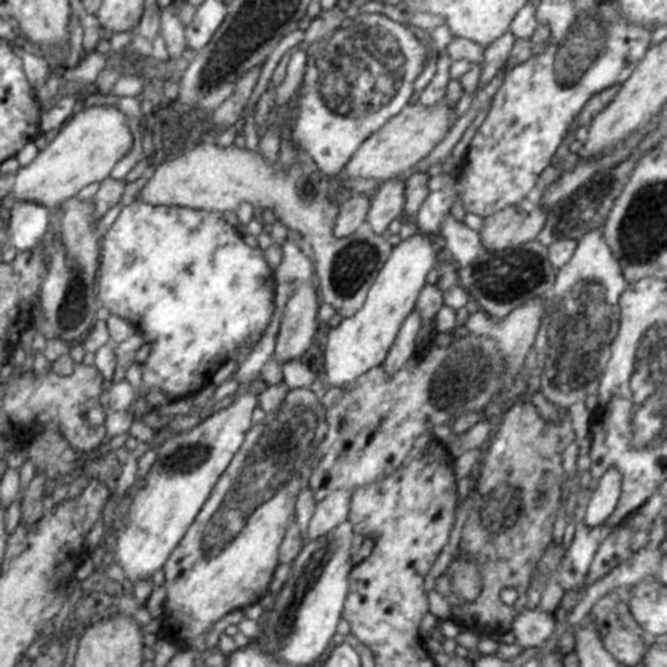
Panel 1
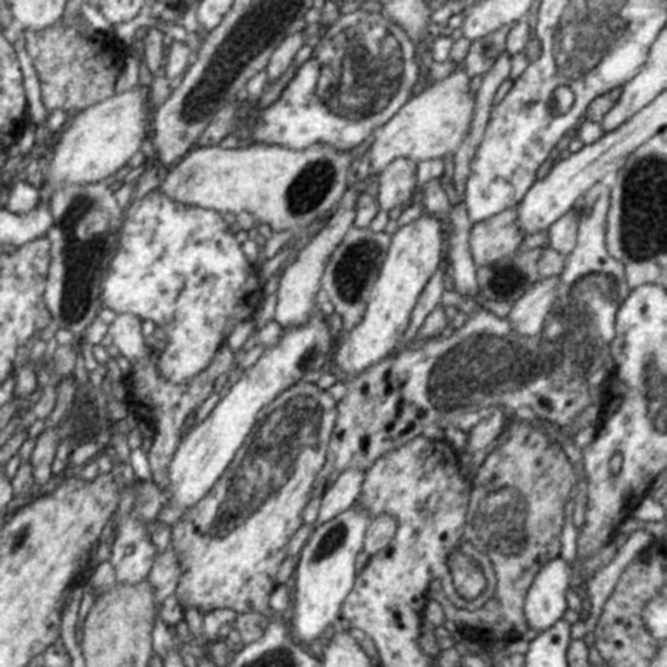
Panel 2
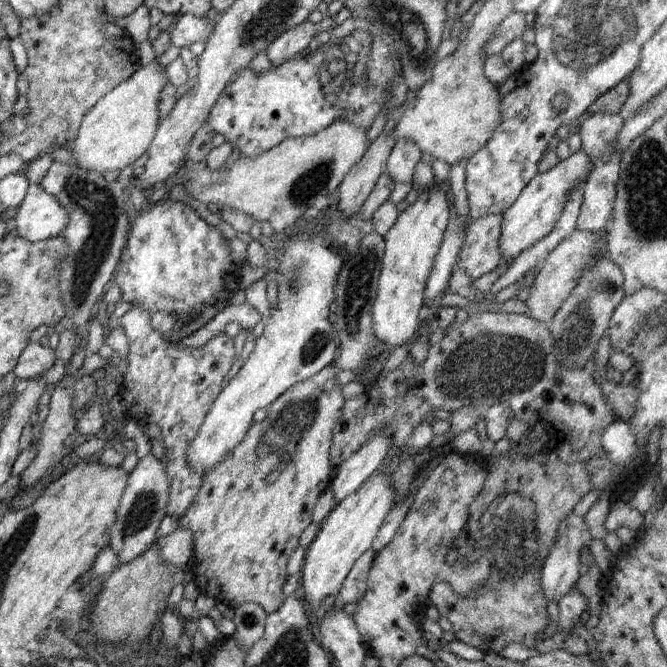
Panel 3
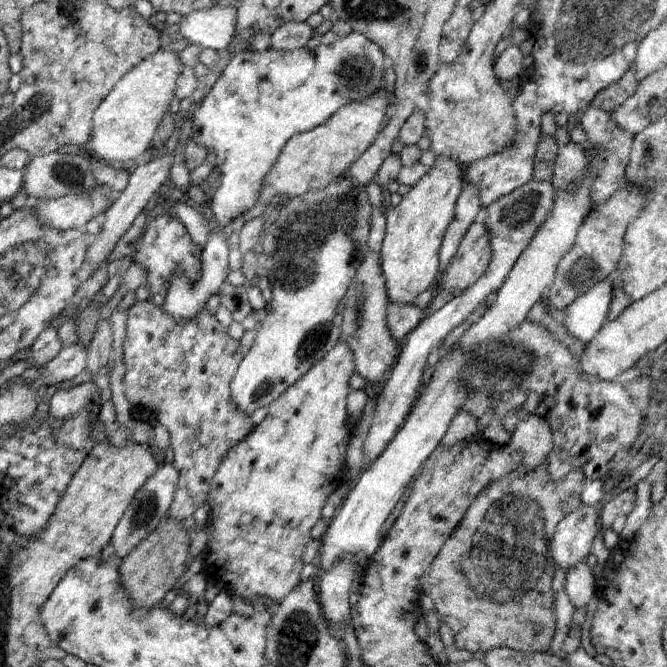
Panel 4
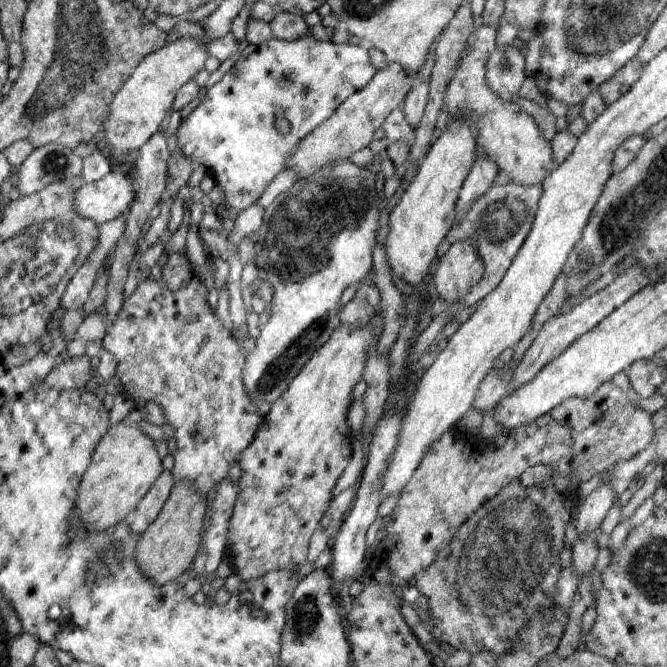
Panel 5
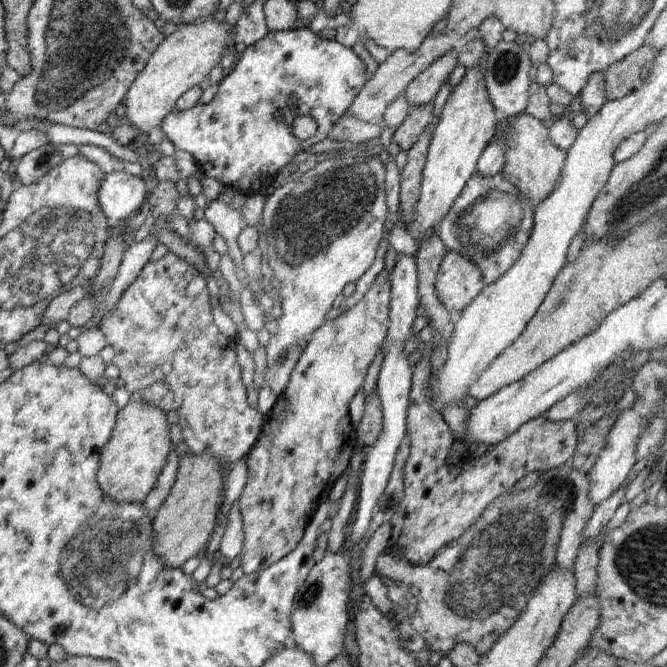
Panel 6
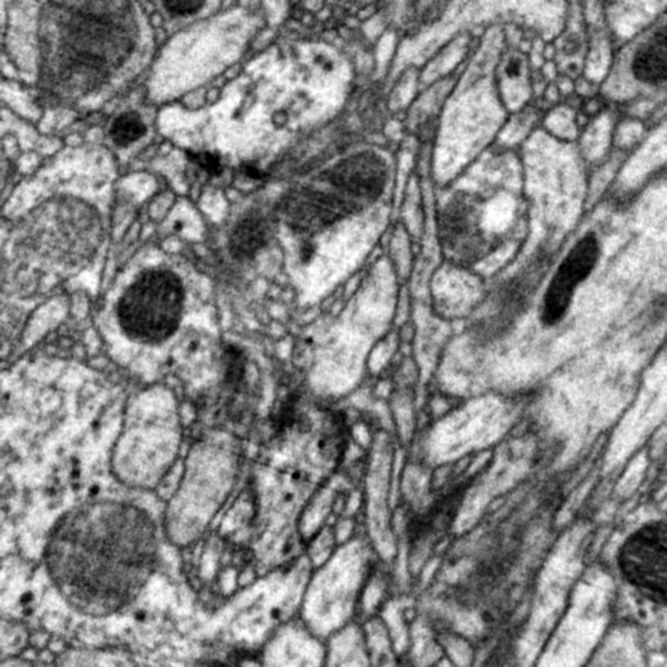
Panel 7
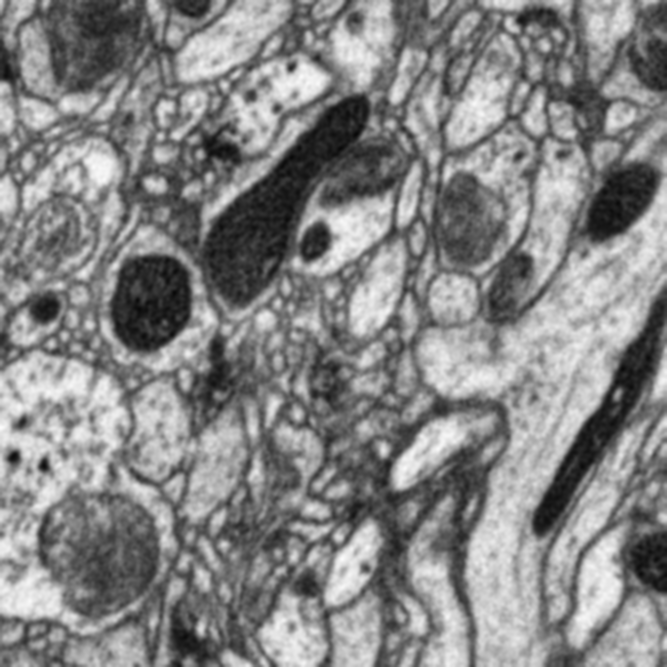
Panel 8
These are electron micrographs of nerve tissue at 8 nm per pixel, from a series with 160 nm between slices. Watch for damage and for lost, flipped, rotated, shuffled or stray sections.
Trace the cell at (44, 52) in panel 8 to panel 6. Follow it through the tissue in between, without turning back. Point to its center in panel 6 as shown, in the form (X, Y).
(17, 5)

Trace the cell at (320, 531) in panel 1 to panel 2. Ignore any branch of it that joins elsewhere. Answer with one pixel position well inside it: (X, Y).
(344, 494)

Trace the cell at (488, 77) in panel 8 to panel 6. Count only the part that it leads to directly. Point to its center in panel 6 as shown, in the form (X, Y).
(469, 123)

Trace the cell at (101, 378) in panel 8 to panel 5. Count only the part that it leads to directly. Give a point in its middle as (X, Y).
(81, 592)

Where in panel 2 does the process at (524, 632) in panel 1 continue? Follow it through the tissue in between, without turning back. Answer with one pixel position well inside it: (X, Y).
(546, 602)

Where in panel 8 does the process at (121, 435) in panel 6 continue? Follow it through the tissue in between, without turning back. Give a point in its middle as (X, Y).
(163, 418)

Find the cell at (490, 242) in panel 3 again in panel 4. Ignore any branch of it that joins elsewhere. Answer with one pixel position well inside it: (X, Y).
(472, 259)

